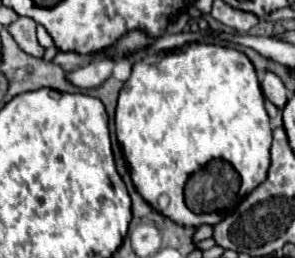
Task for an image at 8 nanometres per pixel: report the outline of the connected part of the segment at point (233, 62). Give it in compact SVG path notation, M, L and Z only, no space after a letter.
M189 42L177 50L145 54L143 58L135 60L131 76L123 84L119 94L115 132L119 144L123 146L123 154L129 164L131 180L137 192L157 212L181 226L197 228L201 224L209 224L209 216L193 214L185 206L183 186L187 178L201 166L205 166L209 160L227 160L241 174L241 188L237 200L243 200L255 186L265 180L271 162L271 126L263 100L265 98L257 80L255 66L243 52L233 48L205 42Z

